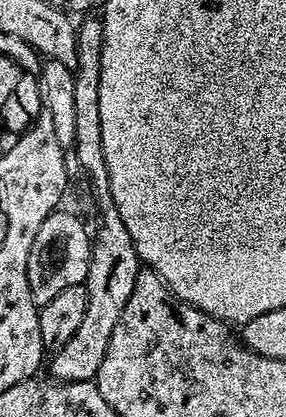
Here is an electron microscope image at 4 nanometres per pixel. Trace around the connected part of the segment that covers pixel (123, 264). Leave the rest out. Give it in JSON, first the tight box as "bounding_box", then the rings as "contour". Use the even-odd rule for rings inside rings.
{"bounding_box":[51,17,142,383],"contour":[[[96,17],[85,18],[88,20],[79,24],[76,33],[78,65],[74,68],[74,148],[78,153],[83,178],[88,178],[88,183],[92,186],[92,195],[96,198],[97,209],[100,210],[100,224],[97,225],[96,231],[94,227],[92,239],[92,256],[86,280],[86,317],[82,317],[74,337],[70,337],[70,341],[66,341],[66,345],[62,345],[62,349],[58,349],[51,356],[51,378],[62,383],[95,380],[102,365],[102,357],[106,353],[106,345],[110,345],[114,325],[118,325],[118,317],[122,317],[122,309],[126,309],[126,301],[130,301],[130,293],[134,293],[136,274],[142,269],[130,233],[126,233],[126,225],[122,225],[122,217],[118,217],[118,209],[110,193],[110,177],[106,173],[106,153],[102,153],[102,116],[98,114],[98,85],[102,81],[104,24],[99,18],[92,18]]]}

